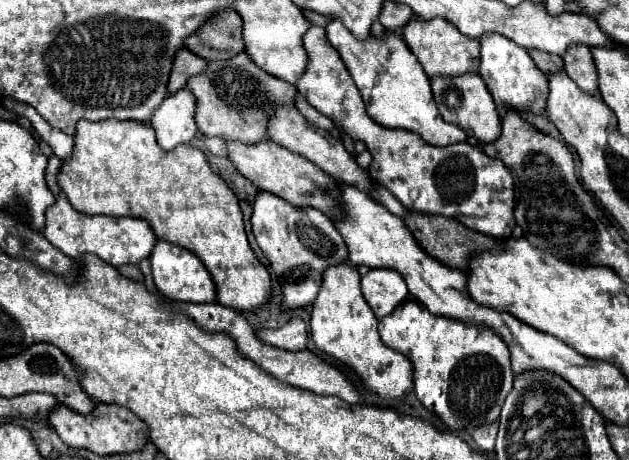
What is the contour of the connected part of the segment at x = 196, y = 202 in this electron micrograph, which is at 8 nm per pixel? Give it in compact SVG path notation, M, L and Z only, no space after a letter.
M79 120L77 124L77 132L73 136L73 150L69 154L69 158L61 164L61 170L59 170L59 176L57 176L57 182L59 186L63 188L63 192L67 194L69 202L73 204L73 208L77 208L79 212L87 212L87 214L107 214L107 216L137 216L137 218L145 218L151 226L153 226L153 232L157 234L159 240L167 240L171 244L177 244L181 248L187 248L191 252L195 252L195 256L201 258L201 262L207 266L209 274L213 276L213 282L217 286L217 300L219 304L223 306L233 306L233 308L239 308L243 312L251 312L253 308L265 304L269 300L269 294L271 294L271 276L267 272L265 266L261 266L261 262L255 258L249 242L247 242L247 234L245 234L245 224L243 224L243 212L241 212L241 206L239 206L239 200L237 196L233 194L233 190L217 176L211 172L209 168L209 162L203 154L203 150L195 148L195 146L179 146L171 152L163 152L155 140L155 132L151 126L147 124L139 124L137 120L101 120L101 122L91 122L91 120Z

